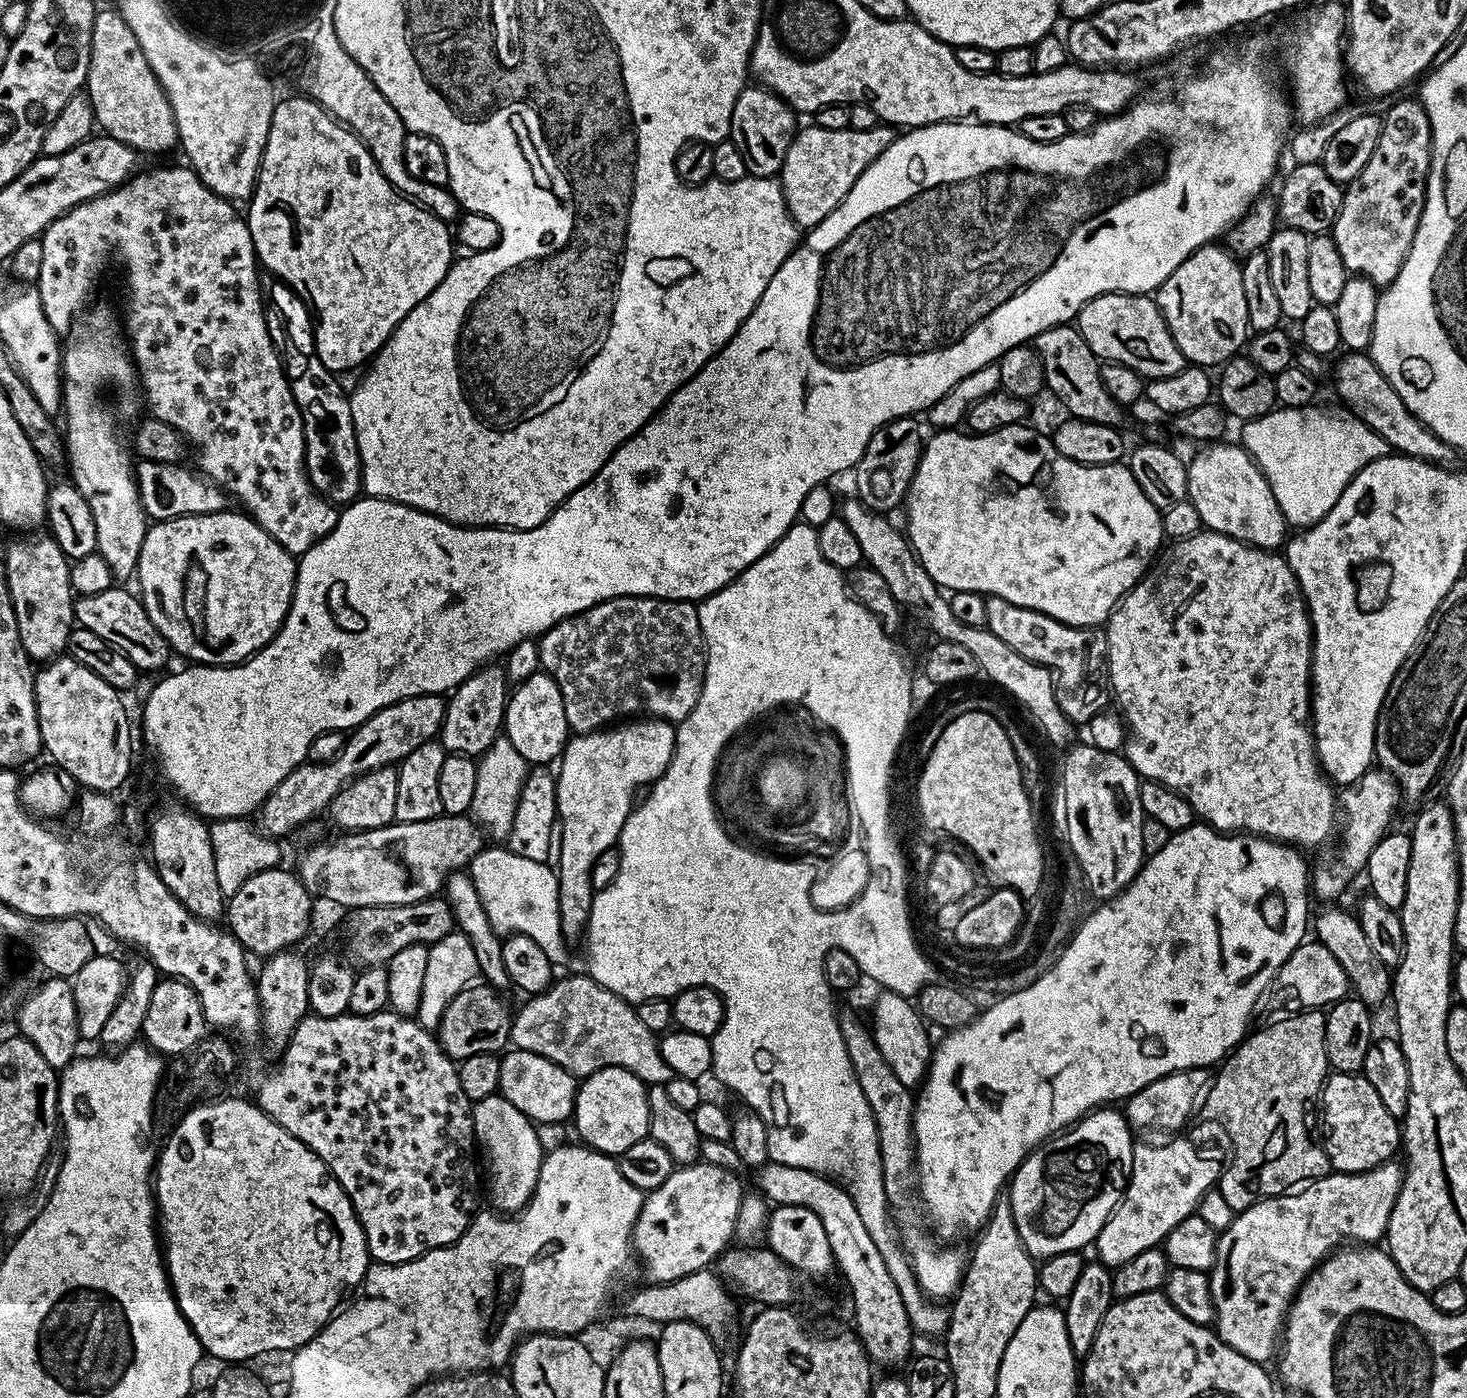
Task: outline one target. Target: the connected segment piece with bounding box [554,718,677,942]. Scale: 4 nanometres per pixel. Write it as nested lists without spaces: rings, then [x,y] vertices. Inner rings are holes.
[[[632,718],[627,722],[617,723],[615,726],[605,727],[599,732],[586,732],[583,734],[576,734],[569,739],[565,744],[563,753],[558,761],[558,767],[560,772],[555,773],[556,780],[556,798],[557,798],[557,817],[558,817],[558,852],[560,848],[560,857],[555,857],[554,871],[560,878],[560,897],[558,898],[558,910],[560,911],[560,929],[564,935],[565,941],[572,942],[572,940],[579,941],[583,937],[584,933],[588,930],[588,919],[590,918],[590,910],[592,909],[592,898],[594,895],[594,889],[592,886],[592,871],[594,870],[594,862],[598,862],[598,854],[602,854],[606,850],[617,847],[620,839],[620,831],[622,826],[626,822],[626,818],[631,814],[634,807],[634,799],[632,795],[639,790],[640,787],[651,786],[659,780],[662,773],[668,769],[670,762],[672,761],[672,755],[676,749],[676,729],[675,723],[659,718]]]

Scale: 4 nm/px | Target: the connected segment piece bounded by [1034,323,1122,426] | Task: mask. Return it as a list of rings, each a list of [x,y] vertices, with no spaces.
[[[1066,323],[1047,328],[1034,337],[1034,351],[1042,362],[1046,388],[1065,403],[1072,418],[1113,426],[1121,423],[1122,405],[1106,390],[1100,373],[1101,361],[1096,359],[1094,350],[1086,346],[1079,327]]]

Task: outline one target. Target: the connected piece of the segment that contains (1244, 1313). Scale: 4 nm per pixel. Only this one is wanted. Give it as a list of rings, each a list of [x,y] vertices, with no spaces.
[[[1396,1162],[1380,1164],[1365,1172],[1333,1171],[1321,1180],[1305,1183],[1295,1194],[1270,1196],[1257,1200],[1249,1208],[1239,1209],[1233,1215],[1230,1226],[1217,1235],[1214,1262],[1208,1272],[1210,1294],[1216,1307],[1216,1335],[1228,1341],[1230,1347],[1238,1349],[1248,1360],[1268,1362],[1271,1356],[1273,1359],[1278,1352],[1278,1341],[1286,1324],[1288,1310],[1296,1299],[1300,1285],[1341,1246],[1349,1242],[1372,1246],[1385,1239],[1390,1210],[1394,1210],[1403,1181],[1403,1167]]]

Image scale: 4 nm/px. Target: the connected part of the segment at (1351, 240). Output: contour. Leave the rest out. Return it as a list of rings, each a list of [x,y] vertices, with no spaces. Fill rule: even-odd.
[[[1416,98],[1390,105],[1380,122],[1378,146],[1374,146],[1370,162],[1362,166],[1362,174],[1344,188],[1344,204],[1330,229],[1349,273],[1367,277],[1377,286],[1387,286],[1398,278],[1422,218],[1431,161],[1432,127],[1424,105]]]

